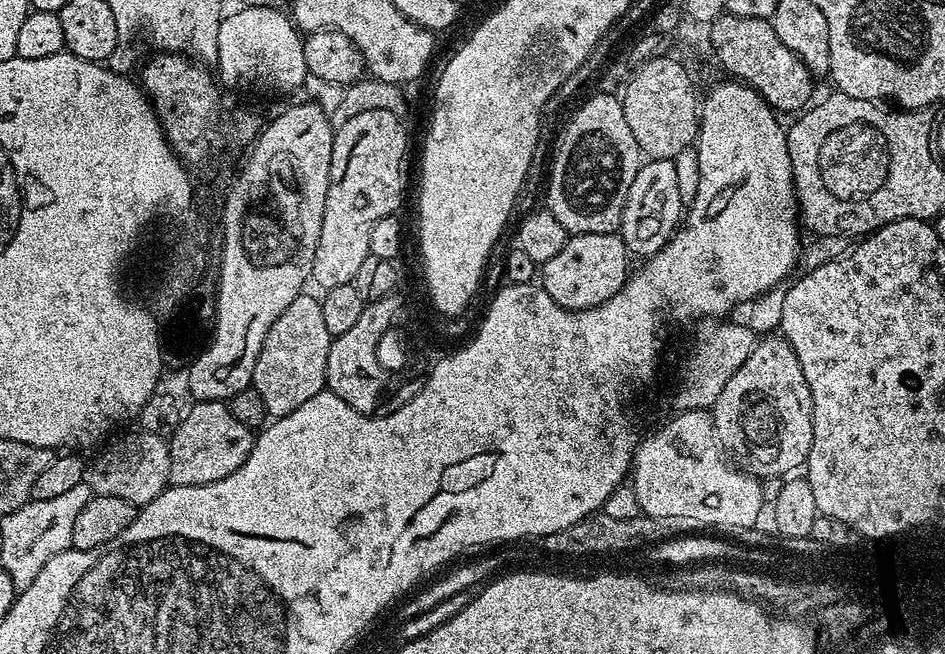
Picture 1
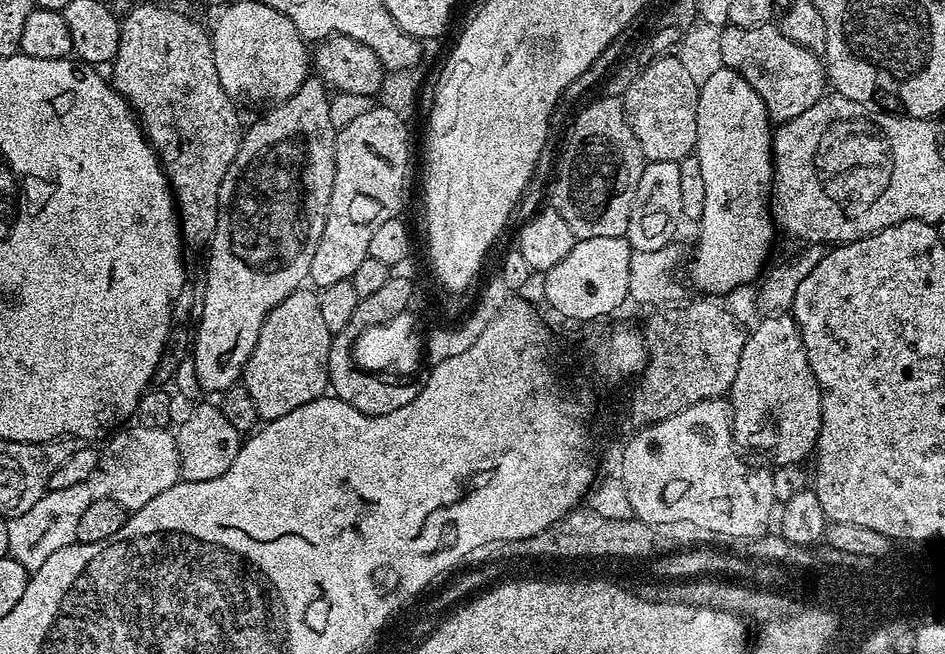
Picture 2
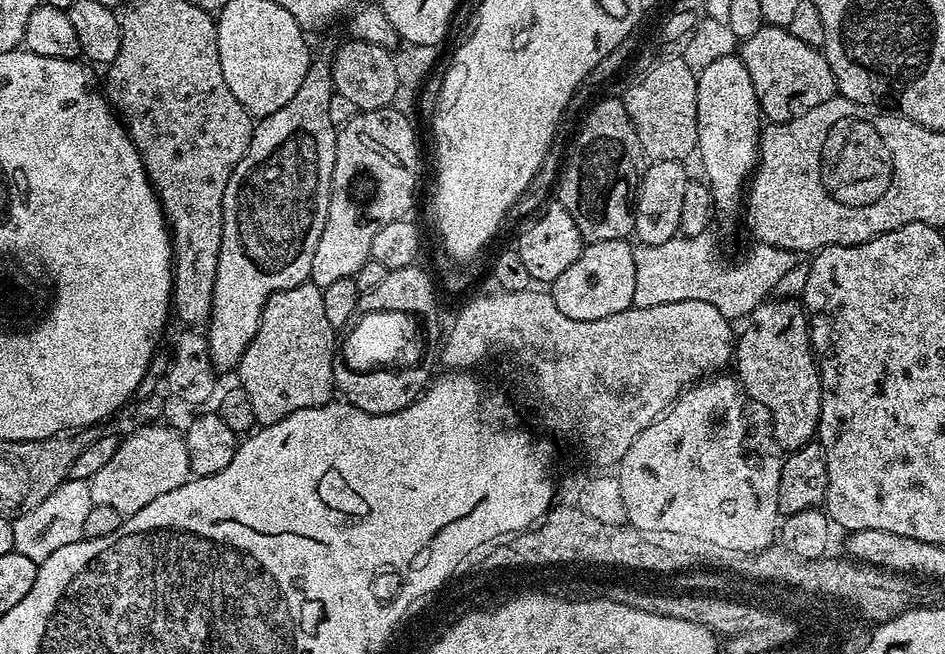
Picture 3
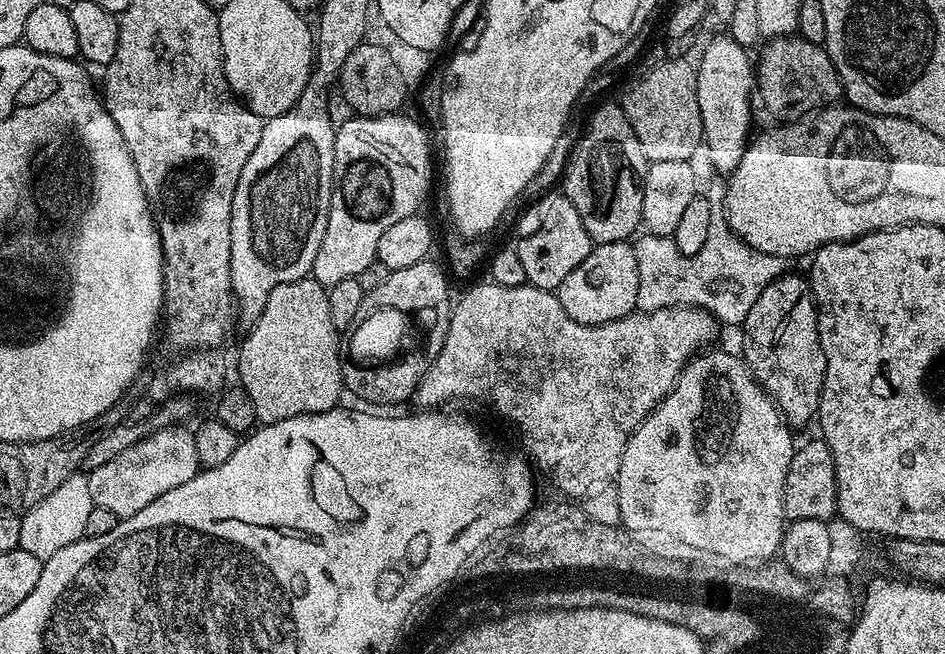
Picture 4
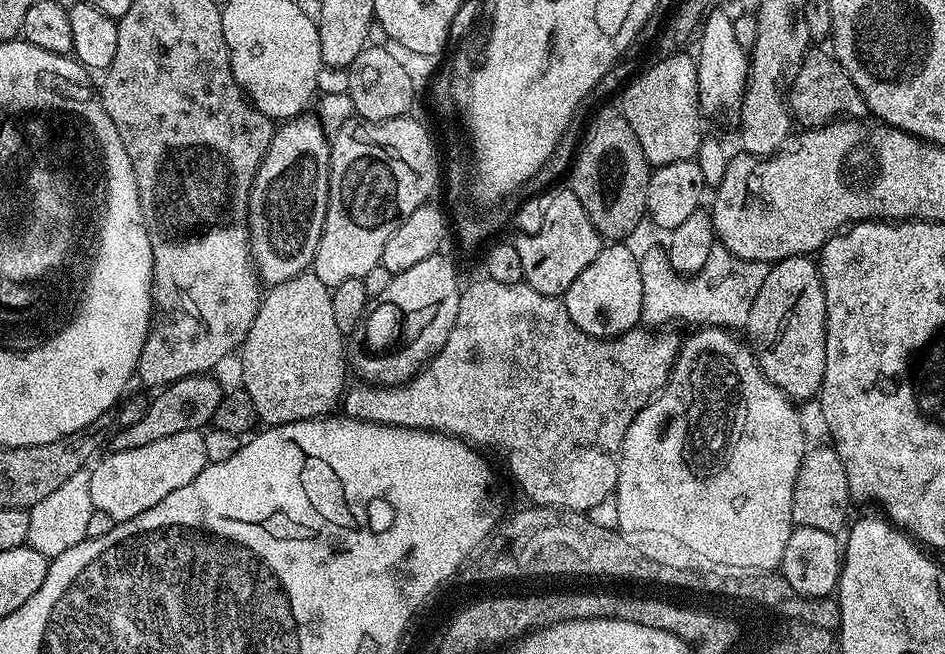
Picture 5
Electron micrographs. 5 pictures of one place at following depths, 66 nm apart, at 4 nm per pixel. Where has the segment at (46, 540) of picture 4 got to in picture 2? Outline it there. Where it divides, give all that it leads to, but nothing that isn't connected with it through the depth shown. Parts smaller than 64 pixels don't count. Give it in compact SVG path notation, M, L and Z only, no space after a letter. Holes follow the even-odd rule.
M87 483L70 486L67 490L48 491L41 500L34 502L34 506L30 506L30 510L26 510L26 514L18 514L8 520L8 556L17 560L29 574L36 572L38 566L42 566L42 562L50 558L50 554L58 554L58 550L62 550L67 544L77 543L78 522L86 506L90 506L92 501L92 491Z

